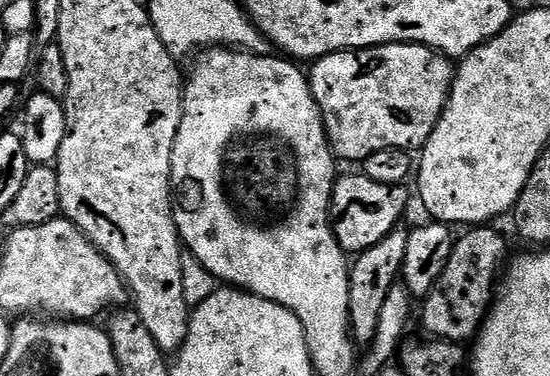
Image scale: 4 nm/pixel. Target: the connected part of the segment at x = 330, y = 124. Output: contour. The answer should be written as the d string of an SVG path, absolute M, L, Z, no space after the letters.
M389 42L387 46L369 46L367 50L339 50L333 54L327 54L325 58L315 59L311 63L310 81L312 83L312 95L320 109L320 115L324 121L324 131L328 137L328 145L332 147L332 153L337 159L345 158L348 162L363 163L366 156L374 152L382 152L382 148L398 148L399 150L419 151L430 140L430 132L438 124L444 107L448 105L448 93L452 90L452 75L454 66L439 50L432 50L429 46L417 46L410 42Z

